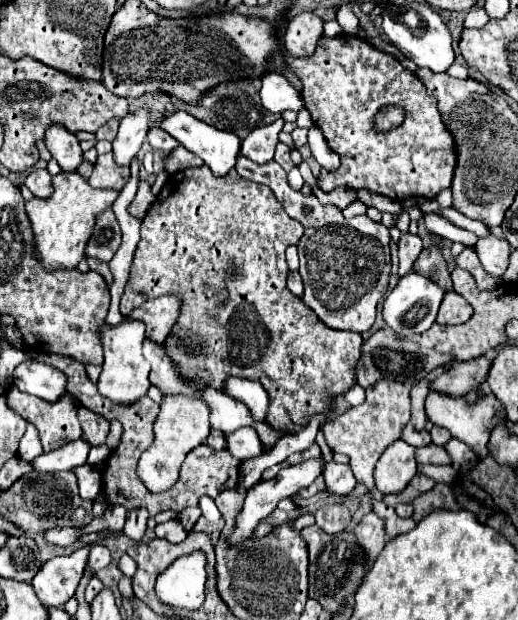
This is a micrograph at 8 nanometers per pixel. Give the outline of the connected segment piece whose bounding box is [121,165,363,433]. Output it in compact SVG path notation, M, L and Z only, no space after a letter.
M205 165L189 167L185 171L177 171L177 173L169 175L169 179L163 185L161 193L157 195L157 199L149 205L149 211L141 223L141 241L139 241L135 257L133 257L129 281L127 281L125 291L121 295L121 313L123 315L129 313L131 309L139 307L145 301L159 297L159 295L175 295L187 313L197 315L197 317L181 317L181 337L167 337L165 339L165 351L167 351L169 359L177 365L177 375L181 379L195 383L197 387L213 387L217 391L225 389L227 377L243 377L243 379L259 381L269 395L269 413L265 417L267 425L273 427L275 431L285 431L285 433L295 433L295 431L305 429L305 423L309 423L309 419L315 413L325 411L325 395L337 397L357 383L355 381L355 365L361 357L363 344L363 338L359 333L335 331L335 329L325 327L325 323L321 323L321 319L317 319L317 315L313 315L313 311L309 311L309 307L305 307L299 297L295 297L293 293L287 291L285 279L287 279L289 269L285 263L285 249L289 245L297 245L301 235L303 235L301 223L297 223L295 219L291 219L285 213L285 209L281 207L281 203L277 203L273 191L267 185L259 185L259 183L253 183L249 179L243 179L237 175L235 169L229 171L229 175L225 179L217 179L217 177L213 177L213 173Z

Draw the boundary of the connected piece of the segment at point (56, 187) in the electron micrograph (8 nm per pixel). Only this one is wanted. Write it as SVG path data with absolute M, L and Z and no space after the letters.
M59 173L53 177L53 195L47 199L33 197L25 203L27 217L33 227L33 245L35 257L43 263L45 271L57 269L75 269L77 263L85 257L85 243L93 233L93 219L97 213L109 209L119 193L93 189L77 173Z

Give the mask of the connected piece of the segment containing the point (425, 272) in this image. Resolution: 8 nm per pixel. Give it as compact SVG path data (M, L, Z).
M429 247L429 249L423 249L419 259L415 261L415 267L413 267L415 273L431 279L433 283L437 283L439 287L443 287L445 291L451 291L451 279L449 279L449 269L447 269L447 263L445 259L441 257L441 251L439 247Z

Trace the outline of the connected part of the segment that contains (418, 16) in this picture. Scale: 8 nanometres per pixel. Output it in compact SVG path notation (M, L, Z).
M415 1L407 3L403 9L395 9L393 5L389 5L385 7L385 11L379 11L379 15L383 17L383 31L387 39L415 65L427 67L433 73L443 73L453 65L455 51L451 45L453 43L451 33L443 23L443 19L439 17L439 13L433 11L429 5L421 5Z

